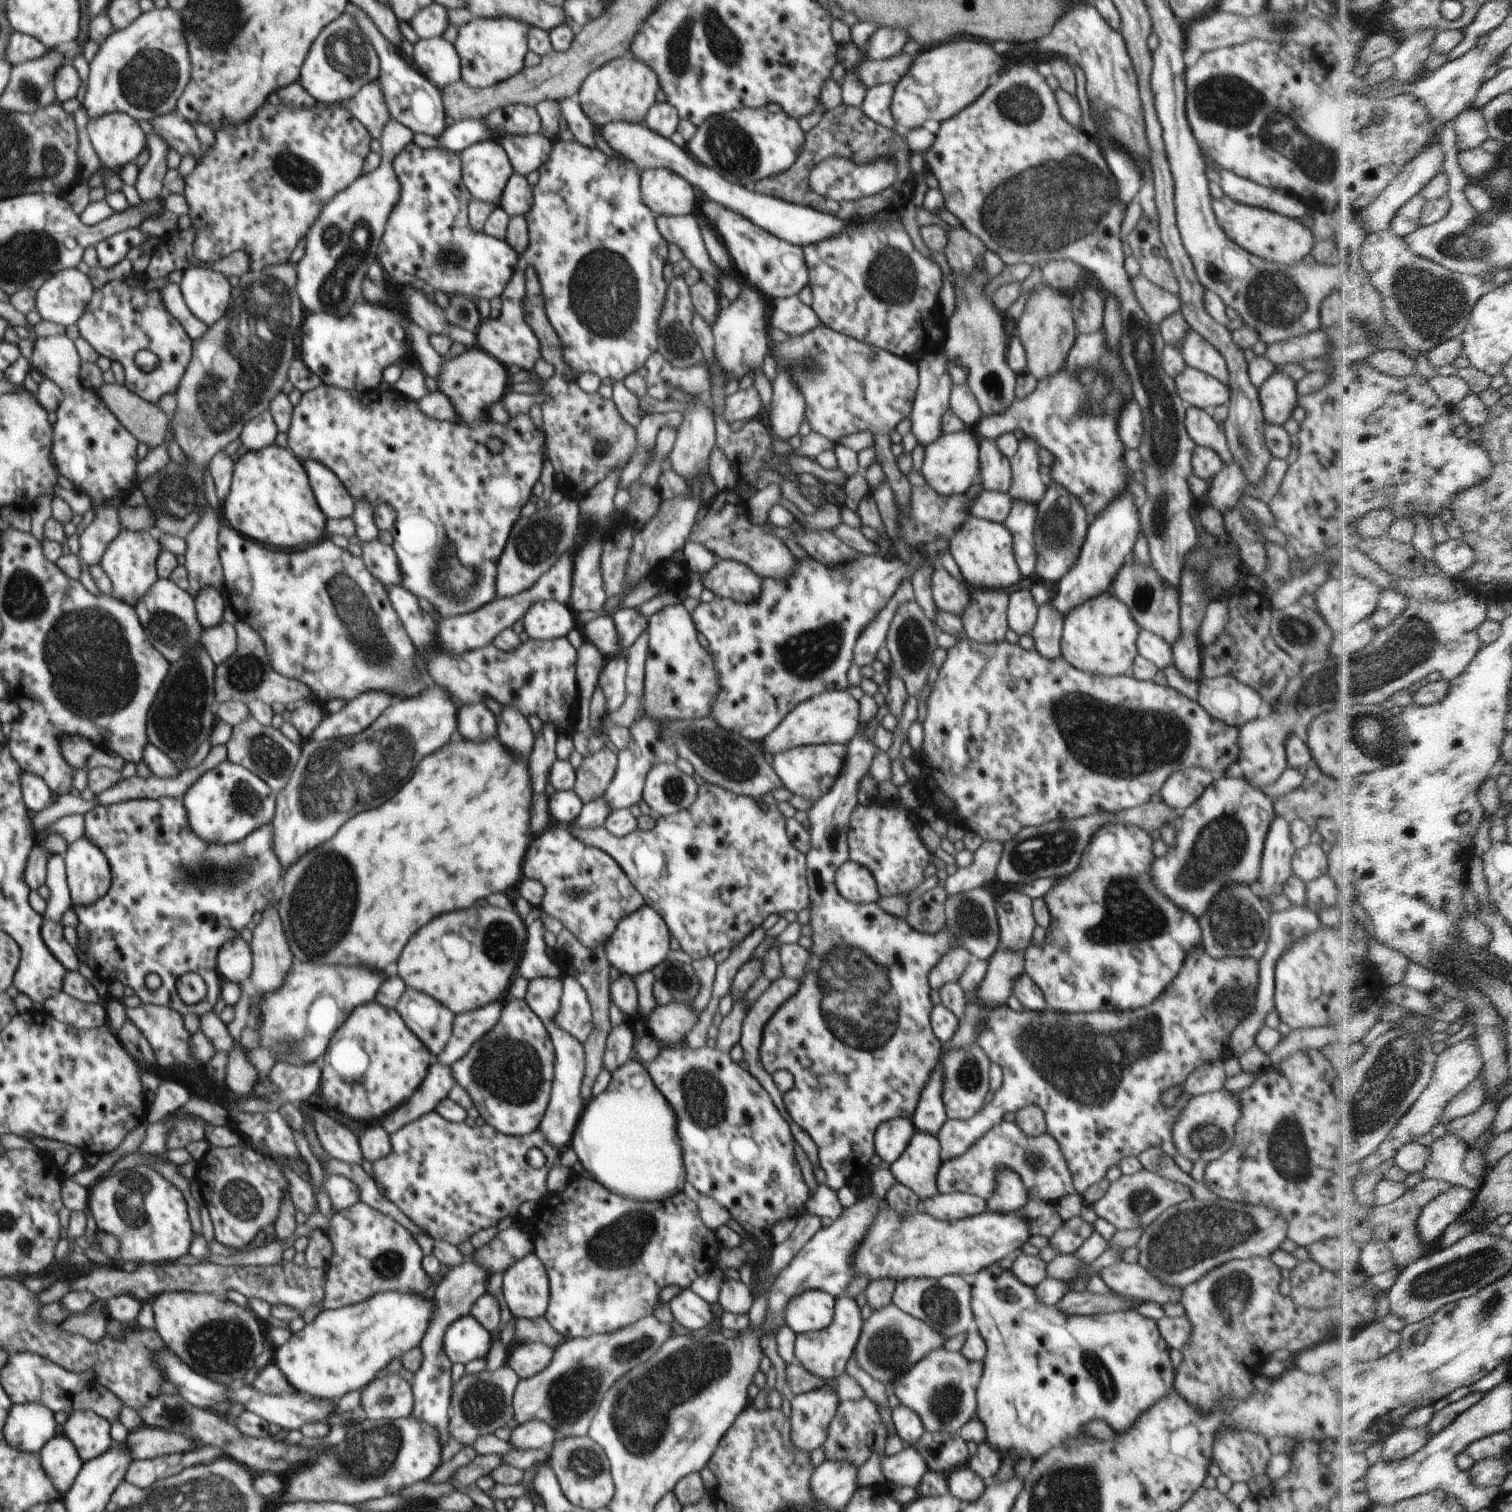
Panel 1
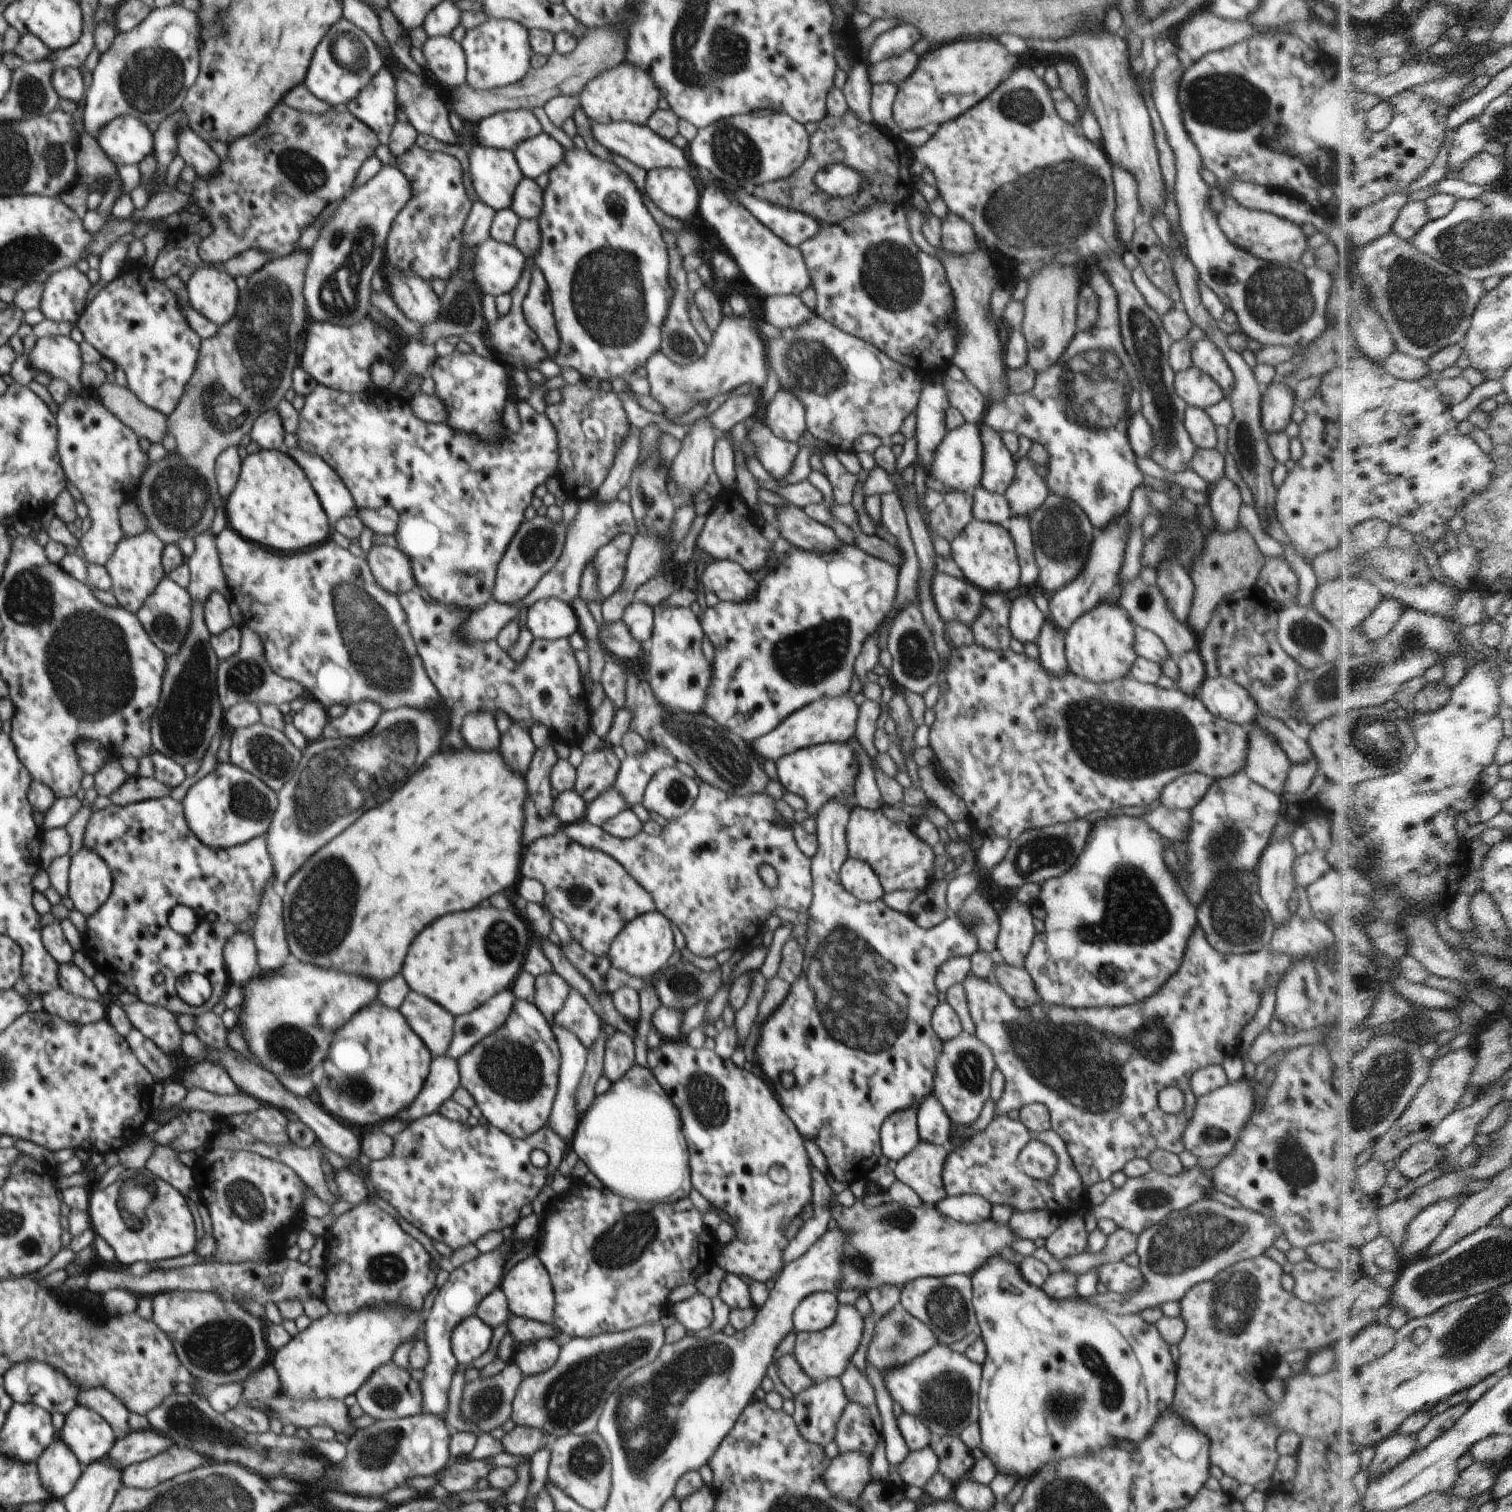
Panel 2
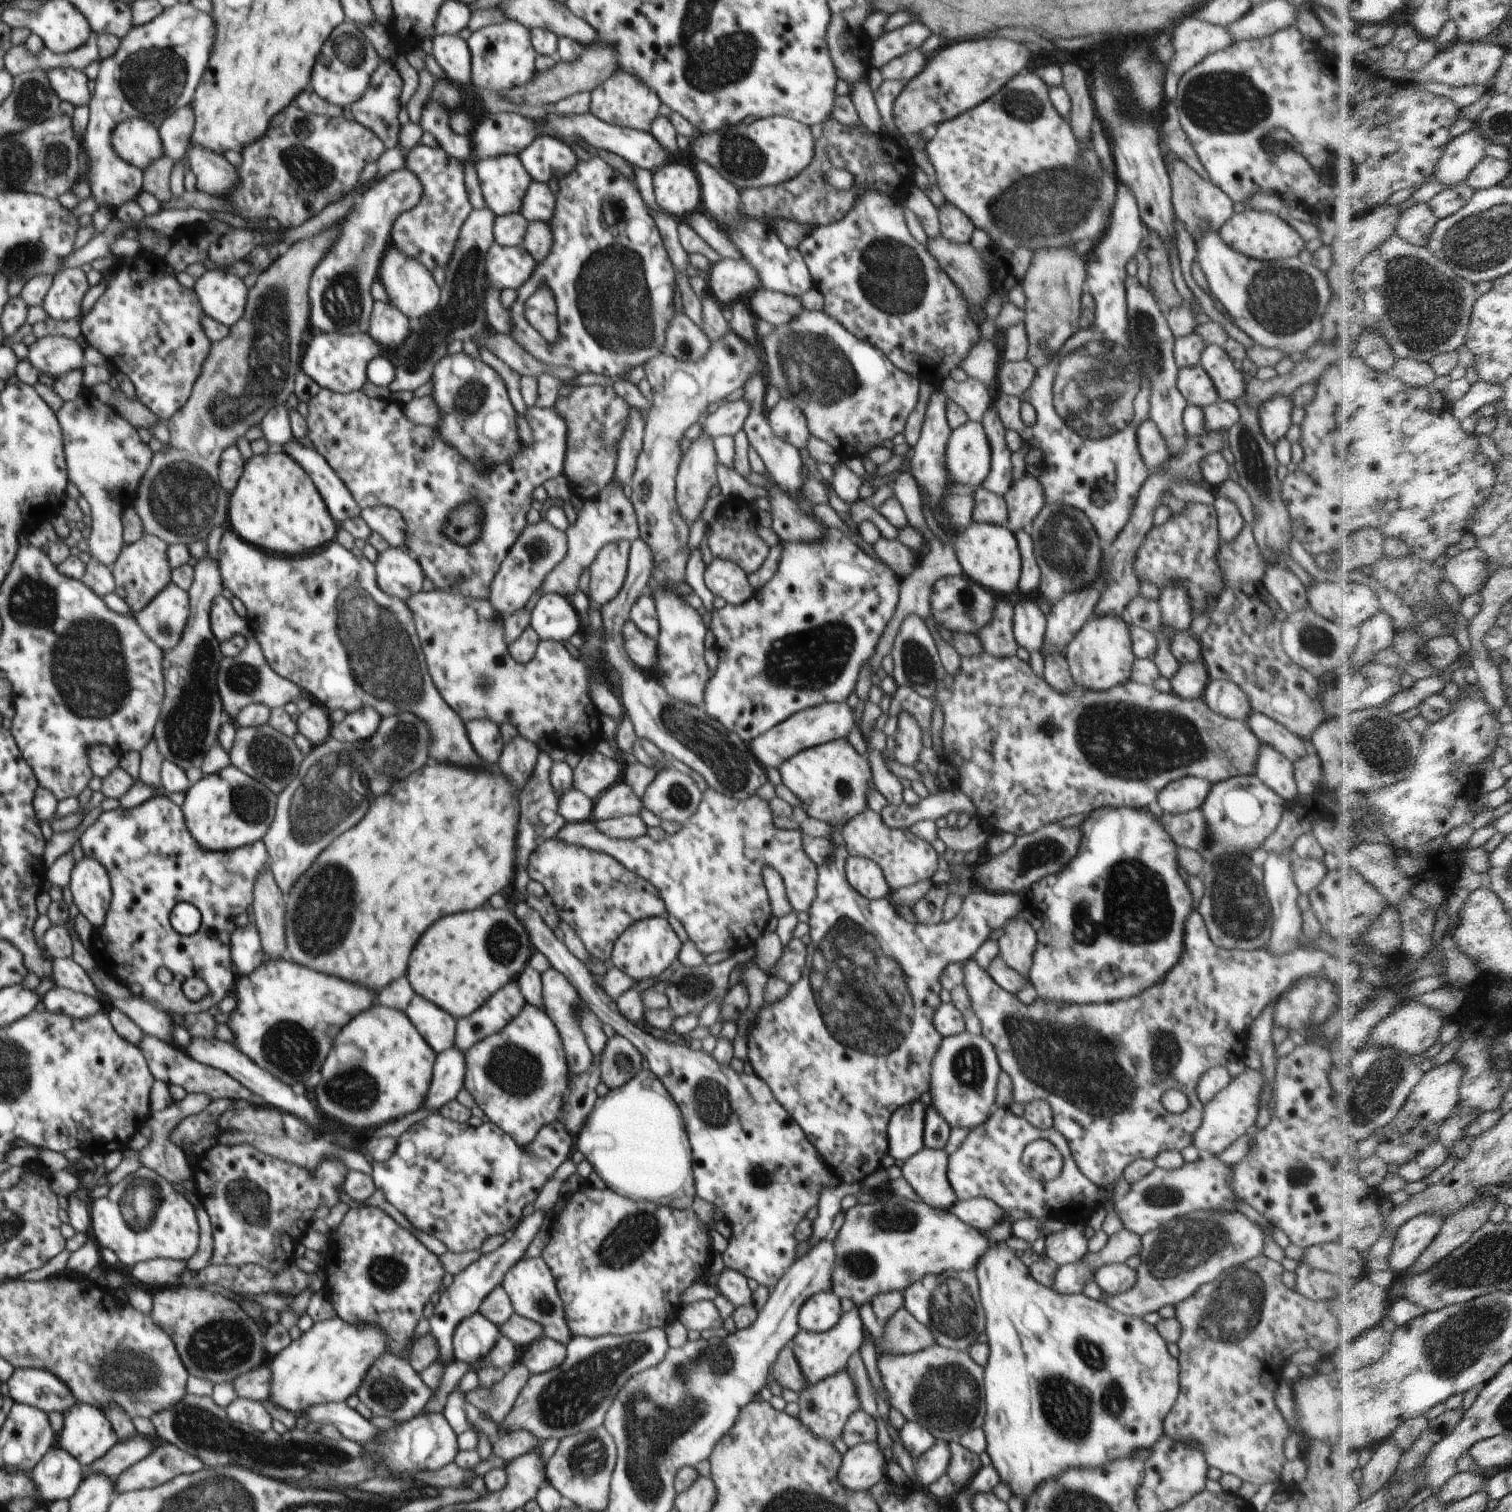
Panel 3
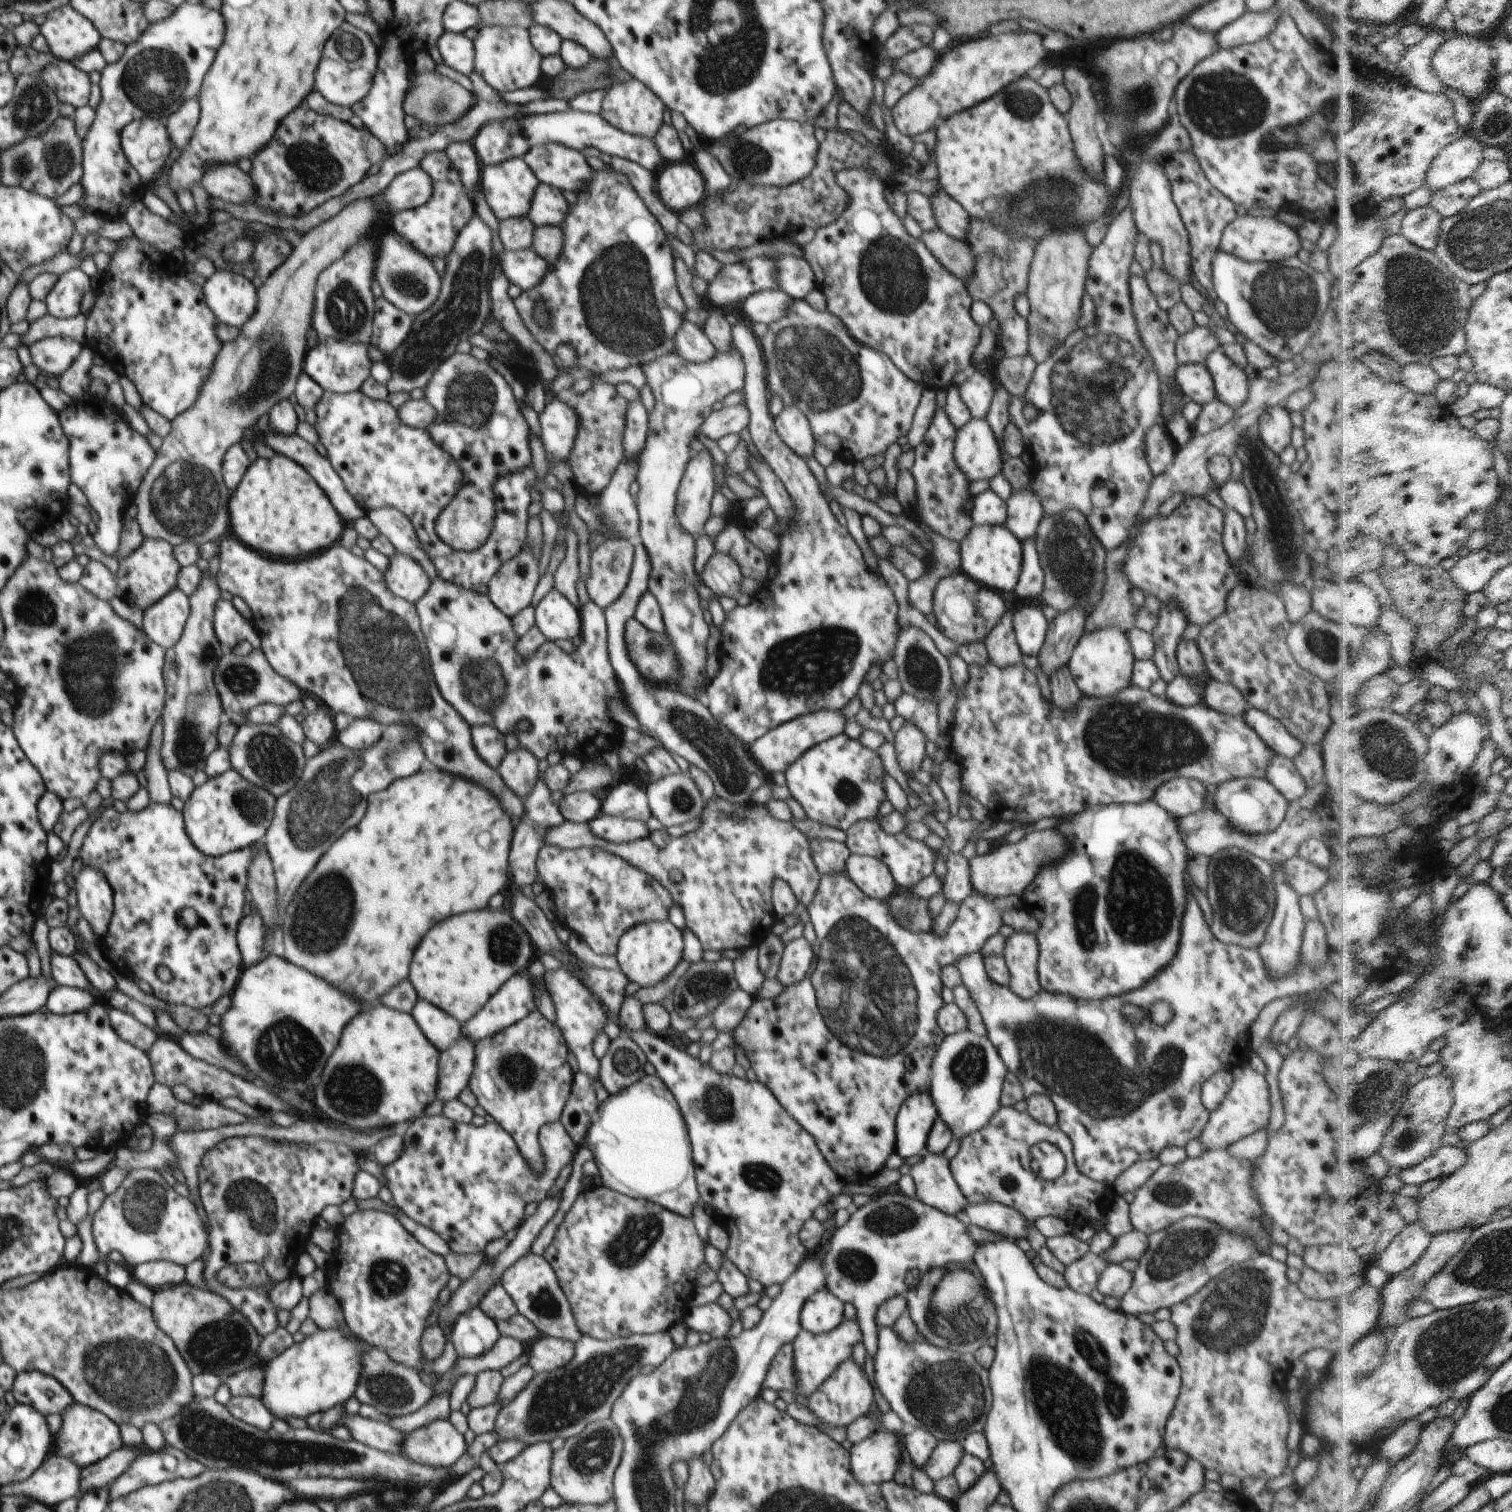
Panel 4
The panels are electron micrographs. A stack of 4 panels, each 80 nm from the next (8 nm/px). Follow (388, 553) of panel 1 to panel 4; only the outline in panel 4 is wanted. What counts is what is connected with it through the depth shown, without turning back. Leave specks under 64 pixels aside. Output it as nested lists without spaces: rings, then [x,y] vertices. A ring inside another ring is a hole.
[[[396,552],[390,557],[388,572],[384,573],[387,587],[400,598],[415,604],[430,588],[426,571],[413,558]]]

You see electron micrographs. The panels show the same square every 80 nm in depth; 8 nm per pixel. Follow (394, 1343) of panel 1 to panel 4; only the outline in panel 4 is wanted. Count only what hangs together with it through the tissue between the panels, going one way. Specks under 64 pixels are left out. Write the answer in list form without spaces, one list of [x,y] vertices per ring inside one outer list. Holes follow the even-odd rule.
[[[318,1329],[267,1362],[260,1400],[275,1418],[285,1421],[306,1418],[346,1402],[355,1394],[363,1363],[361,1348],[365,1344],[354,1334],[342,1333],[340,1329]]]

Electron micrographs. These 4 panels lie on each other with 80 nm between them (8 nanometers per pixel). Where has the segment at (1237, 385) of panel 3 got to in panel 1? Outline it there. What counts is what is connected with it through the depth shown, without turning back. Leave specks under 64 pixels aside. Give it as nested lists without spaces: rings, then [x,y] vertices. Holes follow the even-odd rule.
[[[1196,331],[1188,332],[1186,342],[1180,348],[1188,367],[1197,368],[1213,376],[1222,384],[1229,384],[1229,372],[1222,353]]]

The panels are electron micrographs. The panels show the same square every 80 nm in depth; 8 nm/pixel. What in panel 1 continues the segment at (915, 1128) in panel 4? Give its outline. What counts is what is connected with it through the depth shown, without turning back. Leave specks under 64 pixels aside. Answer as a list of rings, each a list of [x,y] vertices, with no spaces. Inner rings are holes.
[[[896,1117],[879,1124],[875,1132],[875,1151],[880,1161],[892,1164],[898,1160],[915,1132],[911,1117]]]

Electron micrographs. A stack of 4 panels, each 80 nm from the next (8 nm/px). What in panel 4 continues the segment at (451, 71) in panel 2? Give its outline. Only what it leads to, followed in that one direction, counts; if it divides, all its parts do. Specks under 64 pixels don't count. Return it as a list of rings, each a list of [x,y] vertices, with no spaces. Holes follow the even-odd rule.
[[[446,31],[437,42],[436,59],[450,66],[454,70],[469,76],[473,71],[475,48],[473,40],[464,33]]]

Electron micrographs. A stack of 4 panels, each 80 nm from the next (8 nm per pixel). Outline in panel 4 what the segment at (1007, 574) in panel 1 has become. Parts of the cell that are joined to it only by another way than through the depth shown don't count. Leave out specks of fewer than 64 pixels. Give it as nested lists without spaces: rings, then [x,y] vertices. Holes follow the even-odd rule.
[[[974,525],[964,540],[959,542],[961,546],[960,556],[960,570],[964,572],[968,577],[979,582],[981,585],[985,585],[989,589],[993,589],[997,592],[1010,592],[1015,590],[1015,586],[1018,584],[1019,576],[1021,573],[1021,564],[1023,559],[1022,542],[1018,540],[1017,536],[1014,536],[1013,532],[1004,525]]]

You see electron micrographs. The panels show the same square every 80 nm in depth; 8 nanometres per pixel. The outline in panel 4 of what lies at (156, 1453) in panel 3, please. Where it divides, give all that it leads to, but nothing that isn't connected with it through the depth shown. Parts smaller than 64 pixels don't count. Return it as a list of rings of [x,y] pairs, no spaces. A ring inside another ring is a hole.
[[[172,1445],[158,1450],[142,1450],[130,1466],[108,1487],[110,1500],[125,1497],[127,1494],[164,1481],[182,1477],[193,1479],[207,1468],[190,1458]]]

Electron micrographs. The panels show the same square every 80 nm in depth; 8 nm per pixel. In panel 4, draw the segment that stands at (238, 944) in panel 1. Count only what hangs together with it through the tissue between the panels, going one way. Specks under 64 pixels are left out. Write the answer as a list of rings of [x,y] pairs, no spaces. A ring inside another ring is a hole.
[[[256,911],[243,916],[237,932],[243,968],[260,962],[263,950],[263,930],[262,917]]]

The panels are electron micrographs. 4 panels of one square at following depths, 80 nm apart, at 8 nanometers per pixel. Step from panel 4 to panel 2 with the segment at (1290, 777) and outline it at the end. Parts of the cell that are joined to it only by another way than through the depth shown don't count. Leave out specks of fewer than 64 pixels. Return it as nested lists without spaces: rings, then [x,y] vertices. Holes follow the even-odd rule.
[[[1257,724],[1247,728],[1249,751],[1244,772],[1254,782],[1281,796],[1292,764],[1269,731],[1261,729]]]

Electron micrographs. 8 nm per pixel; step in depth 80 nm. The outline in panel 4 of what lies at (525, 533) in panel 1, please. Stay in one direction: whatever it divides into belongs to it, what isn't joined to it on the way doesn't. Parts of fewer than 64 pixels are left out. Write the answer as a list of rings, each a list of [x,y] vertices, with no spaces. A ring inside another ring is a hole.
[[[526,544],[492,576],[488,596],[499,611],[512,618],[521,610],[530,607],[538,582],[540,582],[538,562]]]

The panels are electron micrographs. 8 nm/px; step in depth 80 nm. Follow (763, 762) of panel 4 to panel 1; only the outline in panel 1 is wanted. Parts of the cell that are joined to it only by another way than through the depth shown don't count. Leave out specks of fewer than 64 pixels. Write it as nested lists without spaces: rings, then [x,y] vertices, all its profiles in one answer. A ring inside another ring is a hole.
[[[824,691],[818,696],[813,696],[793,708],[782,722],[766,735],[760,742],[764,751],[772,755],[806,745],[834,744],[846,745],[859,730],[859,702],[846,691]]]

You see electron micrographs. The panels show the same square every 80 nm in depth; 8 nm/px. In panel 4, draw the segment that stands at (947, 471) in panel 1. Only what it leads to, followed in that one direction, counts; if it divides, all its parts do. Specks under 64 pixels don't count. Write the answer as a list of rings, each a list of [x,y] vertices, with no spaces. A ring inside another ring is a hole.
[[[972,418],[957,429],[954,456],[969,482],[1002,472],[1001,444],[985,418]]]

